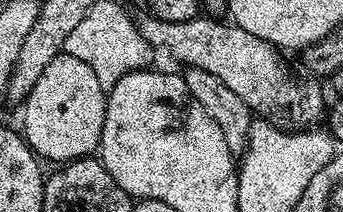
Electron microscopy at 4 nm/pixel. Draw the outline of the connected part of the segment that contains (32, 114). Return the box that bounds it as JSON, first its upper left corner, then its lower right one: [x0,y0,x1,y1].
[21,51,107,162]

